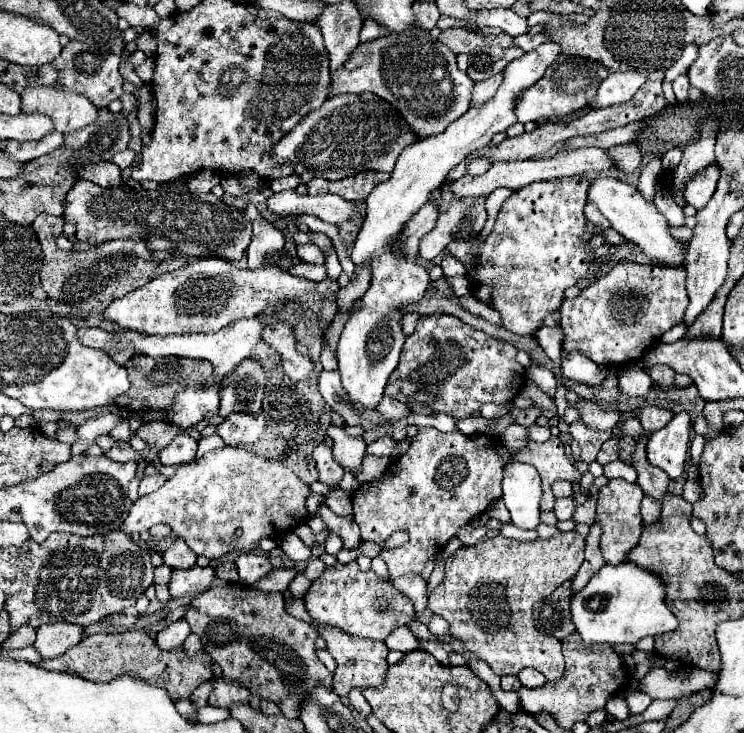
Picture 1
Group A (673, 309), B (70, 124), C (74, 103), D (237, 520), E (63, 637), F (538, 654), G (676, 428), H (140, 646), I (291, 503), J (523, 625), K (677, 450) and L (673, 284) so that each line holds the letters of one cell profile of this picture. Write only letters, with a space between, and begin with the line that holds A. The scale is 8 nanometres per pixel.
A L
B C
D I
E
F J
G K
H

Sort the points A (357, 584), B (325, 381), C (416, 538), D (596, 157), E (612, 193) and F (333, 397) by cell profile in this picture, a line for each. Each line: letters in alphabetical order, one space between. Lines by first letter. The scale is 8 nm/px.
A
B F
C
D
E

